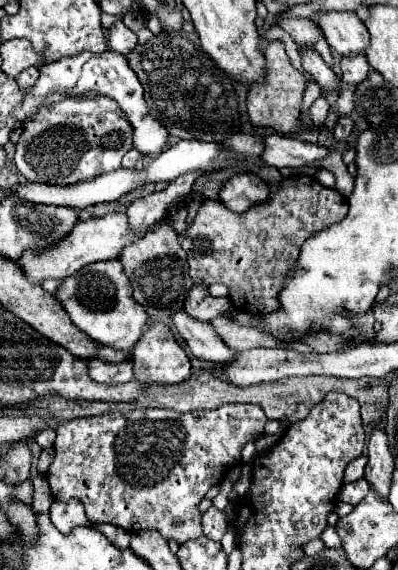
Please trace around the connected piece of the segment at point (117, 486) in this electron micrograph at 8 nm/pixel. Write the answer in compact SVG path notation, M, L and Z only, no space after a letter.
M225 404L217 410L177 412L165 408L143 408L131 412L105 412L101 416L73 418L57 428L55 460L49 466L47 482L57 502L69 502L77 498L87 512L87 518L95 524L113 524L127 532L159 530L165 540L177 540L179 544L199 538L201 514L197 504L205 492L219 484L241 458L241 450L247 442L257 440L263 434L265 412L259 404Z

